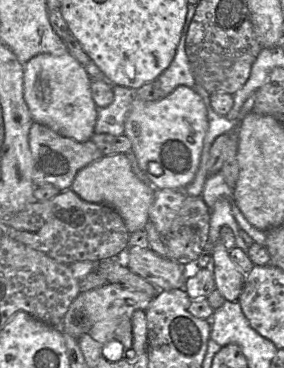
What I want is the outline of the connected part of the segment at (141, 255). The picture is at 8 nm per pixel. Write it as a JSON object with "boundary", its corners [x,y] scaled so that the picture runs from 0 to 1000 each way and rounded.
{"boundary":[[[451,674],[447,728],[563,791],[644,785],[658,764],[648,720],[574,701],[528,674]]]}

